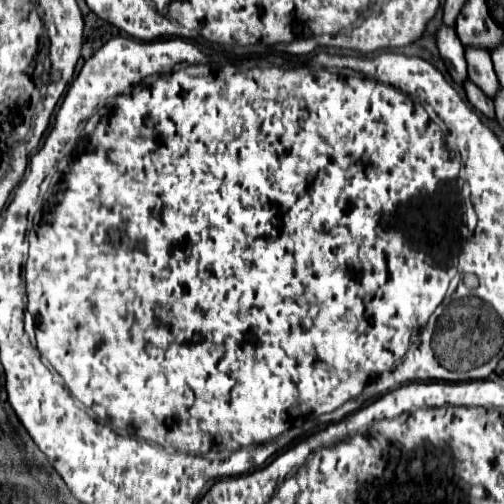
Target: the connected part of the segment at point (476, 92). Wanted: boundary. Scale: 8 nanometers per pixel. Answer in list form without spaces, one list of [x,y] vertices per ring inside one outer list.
[[[471,80],[463,82],[463,88],[465,88],[465,92],[467,92],[469,102],[471,102],[481,114],[485,114],[487,118],[495,118],[495,112],[493,112],[493,100],[487,98],[487,94],[483,94],[483,90],[479,90],[477,86],[473,86]]]

